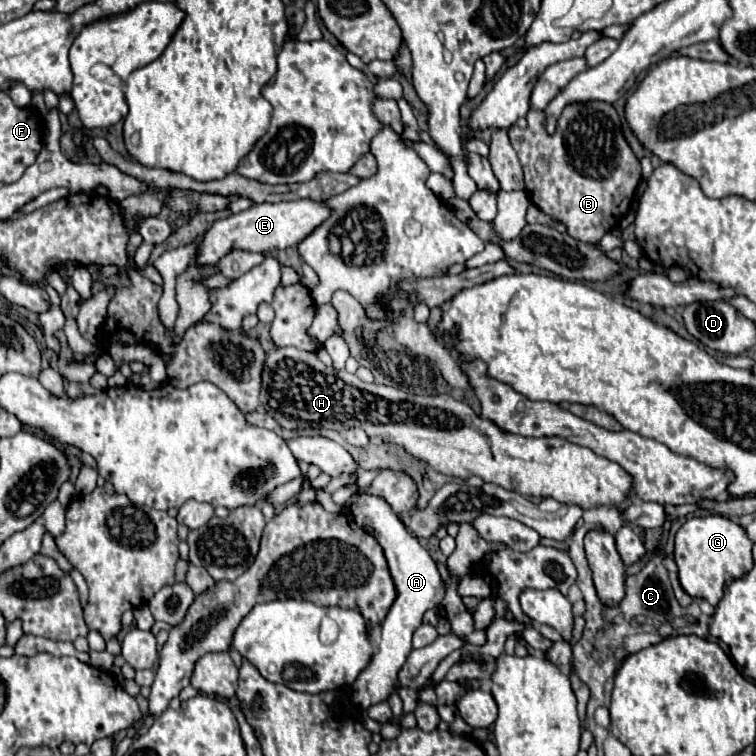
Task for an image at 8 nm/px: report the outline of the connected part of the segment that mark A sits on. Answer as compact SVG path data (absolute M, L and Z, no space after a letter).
M356 494L350 498L346 508L352 512L354 522L362 526L366 532L370 532L378 544L382 546L388 568L396 586L396 600L392 608L388 610L384 622L382 622L382 632L380 632L380 644L376 654L372 656L370 664L360 672L356 682L350 688L350 702L360 708L360 712L366 712L372 704L386 702L394 692L398 684L398 672L404 666L404 660L412 652L412 634L414 630L422 624L422 616L426 610L440 606L446 594L446 584L442 582L436 562L428 554L428 550L420 544L418 538L414 538L406 526L400 522L400 518L390 510L390 506L376 496L370 494Z

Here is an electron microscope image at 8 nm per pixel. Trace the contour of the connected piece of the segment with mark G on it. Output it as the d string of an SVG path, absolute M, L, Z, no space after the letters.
M708 514L690 518L680 526L674 541L674 560L678 564L682 588L692 598L704 598L716 606L724 596L726 582L740 578L740 574L748 574L752 570L752 544L754 542L748 538L746 530L726 516Z

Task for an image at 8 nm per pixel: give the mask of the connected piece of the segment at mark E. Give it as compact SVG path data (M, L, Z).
M290 200L276 204L254 204L252 208L240 214L232 214L224 220L214 222L214 226L204 234L202 250L196 256L196 260L198 264L210 266L210 264L218 264L218 260L232 248L268 254L274 252L276 248L284 250L290 246L298 246L300 240L304 240L304 236L310 236L324 220L328 220L330 214L332 210L324 200Z

